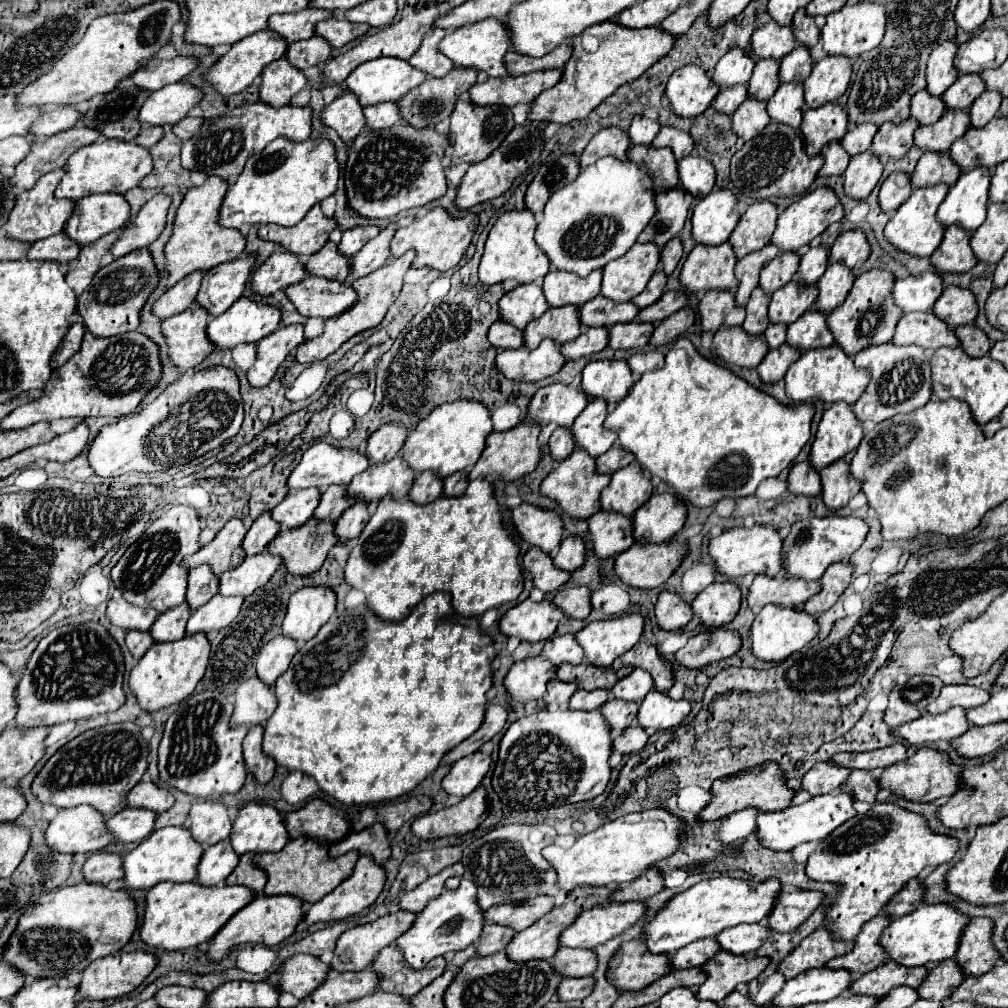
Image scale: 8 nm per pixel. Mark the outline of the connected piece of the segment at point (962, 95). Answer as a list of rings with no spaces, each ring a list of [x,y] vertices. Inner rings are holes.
[[[969,74],[969,76],[959,76],[953,86],[949,86],[943,92],[943,102],[945,110],[965,110],[975,102],[975,98],[983,92],[981,88],[981,78],[979,74]]]

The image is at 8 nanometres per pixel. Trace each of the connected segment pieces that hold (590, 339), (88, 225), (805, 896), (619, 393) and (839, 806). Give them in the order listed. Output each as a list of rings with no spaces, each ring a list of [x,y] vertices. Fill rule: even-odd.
[[[585,328],[581,336],[569,344],[561,346],[565,360],[577,360],[601,352],[607,346],[607,328]]]
[[[93,194],[77,200],[75,212],[63,230],[79,244],[91,244],[97,238],[123,228],[129,218],[131,208],[123,194]]]
[[[813,890],[781,892],[781,896],[777,898],[777,908],[773,908],[773,912],[769,916],[769,926],[775,932],[793,932],[823,902],[825,902],[825,894],[823,892],[813,892]]]
[[[595,360],[581,372],[581,390],[587,398],[603,398],[605,402],[619,402],[631,388],[633,378],[623,360]]]
[[[839,790],[839,792],[831,792],[831,794],[813,796],[809,802],[789,806],[785,810],[761,812],[757,818],[757,836],[759,836],[761,844],[771,848],[771,850],[793,850],[801,842],[811,842],[811,840],[829,836],[843,822],[857,816],[853,802],[855,802],[853,794]]]

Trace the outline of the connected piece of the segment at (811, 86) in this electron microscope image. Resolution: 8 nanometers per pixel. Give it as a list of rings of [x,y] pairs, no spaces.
[[[827,56],[817,62],[803,82],[807,108],[819,108],[845,94],[851,80],[851,62],[845,56]]]

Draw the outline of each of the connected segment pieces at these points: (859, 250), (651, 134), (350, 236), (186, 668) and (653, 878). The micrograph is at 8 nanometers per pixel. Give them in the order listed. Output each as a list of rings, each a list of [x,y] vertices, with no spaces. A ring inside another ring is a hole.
[[[849,230],[837,236],[835,244],[829,248],[829,262],[841,262],[847,268],[855,268],[859,262],[865,262],[871,248],[861,230]]]
[[[635,116],[631,122],[631,128],[629,128],[629,140],[631,140],[631,144],[647,146],[653,142],[659,128],[661,126],[655,120],[649,120],[645,116]]]
[[[355,226],[355,228],[349,228],[349,230],[345,230],[345,234],[343,234],[341,242],[339,242],[339,250],[345,256],[353,256],[363,248],[365,242],[375,238],[379,232],[381,232],[379,226]]]
[[[127,632],[125,646],[133,656],[137,666],[131,670],[129,688],[137,700],[137,704],[145,712],[157,712],[171,704],[183,702],[189,694],[193,694],[197,682],[205,674],[207,660],[209,660],[209,640],[207,636],[193,636],[181,638],[169,644],[153,644],[149,632]]]
[[[651,868],[649,872],[641,874],[633,884],[627,884],[621,890],[617,890],[613,894],[613,898],[621,900],[621,902],[629,902],[629,900],[641,900],[643,902],[643,900],[651,898],[653,894],[661,892],[663,888],[665,888],[665,884],[663,884],[661,872],[657,868]]]

